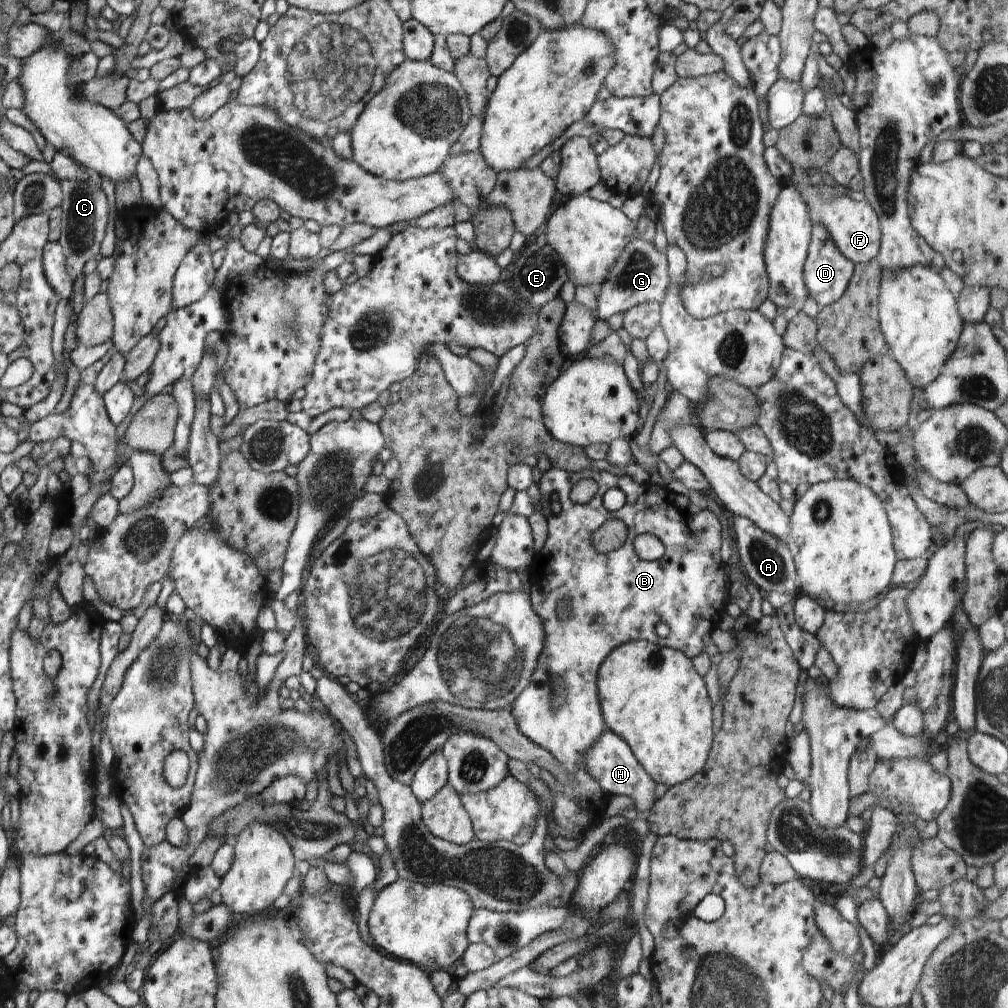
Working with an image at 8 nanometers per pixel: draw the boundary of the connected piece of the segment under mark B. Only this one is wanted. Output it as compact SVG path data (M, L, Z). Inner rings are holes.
M551 467L545 473L541 474L541 479L539 480L539 490L541 491L541 499L539 500L538 507L541 509L542 514L545 514L547 520L547 539L542 547L542 552L550 552L550 558L548 558L548 562L546 562L546 580L538 580L536 584L538 584L538 588L536 590L530 591L532 608L536 611L536 614L541 618L543 629L545 632L544 637L544 648L540 653L536 670L534 670L534 674L532 674L532 678L528 683L528 686L524 688L524 690L516 697L514 702L511 702L510 707L512 708L512 715L516 720L518 730L524 733L533 743L540 745L542 748L545 748L547 751L550 751L562 764L565 771L565 777L563 779L558 779L560 786L559 791L564 793L566 796L569 796L572 801L576 801L578 806L581 809L584 809L592 818L591 828L594 828L596 824L602 820L605 814L606 805L610 800L610 795L605 793L601 788L598 782L592 778L588 774L587 768L584 764L585 752L592 746L593 742L596 742L596 739L608 728L605 726L604 717L602 716L599 692L598 692L598 673L599 668L604 659L614 650L618 648L621 644L642 640L646 638L648 642L653 642L654 644L665 646L680 652L683 652L690 660L694 658L694 656L700 654L700 652L704 651L704 647L706 645L708 636L712 633L715 628L716 622L720 622L720 618L722 618L722 614L726 612L726 603L724 603L724 598L729 599L728 591L726 590L726 574L728 574L728 566L722 562L722 558L720 557L720 546L722 546L722 534L721 526L718 517L710 511L710 509L704 509L698 514L690 514L688 512L688 503L689 499L686 495L681 495L678 493L674 493L670 491L668 488L660 485L655 485L652 481L645 481L643 484L636 483L630 476L626 475L626 473L621 472L620 475L614 475L608 471L598 471L593 468L585 468L582 472L579 473L571 473L562 469L557 469L556 467ZM591 478L597 482L597 493L594 498L589 503L579 505L573 503L570 500L569 494L572 490L572 487L582 479ZM618 487L624 494L626 495L624 506L620 508L620 510L608 512L606 508L604 508L603 496L607 490L611 488ZM552 502L556 502L556 504L560 504L560 512L555 514L552 511ZM606 519L620 519L624 521L624 524L628 529L628 538L627 541L615 551L610 551L609 553L599 553L591 543L591 534L599 527L604 524ZM642 533L650 533L651 535L656 535L662 541L662 544L665 546L665 553L660 560L653 561L643 561L639 559L639 556L636 554L633 539L636 535L641 535ZM560 601L566 601L567 606L569 607L569 613L566 618L558 618L556 614L556 607ZM664 622L664 624L668 625L669 634L663 638L656 634L654 628L656 628L656 624Z

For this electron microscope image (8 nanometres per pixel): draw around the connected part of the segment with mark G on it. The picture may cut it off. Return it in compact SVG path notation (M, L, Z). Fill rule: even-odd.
M638 236L625 246L619 259L613 264L607 280L596 290L596 317L607 321L610 316L625 313L637 304L661 304L670 284L667 257L652 242Z

